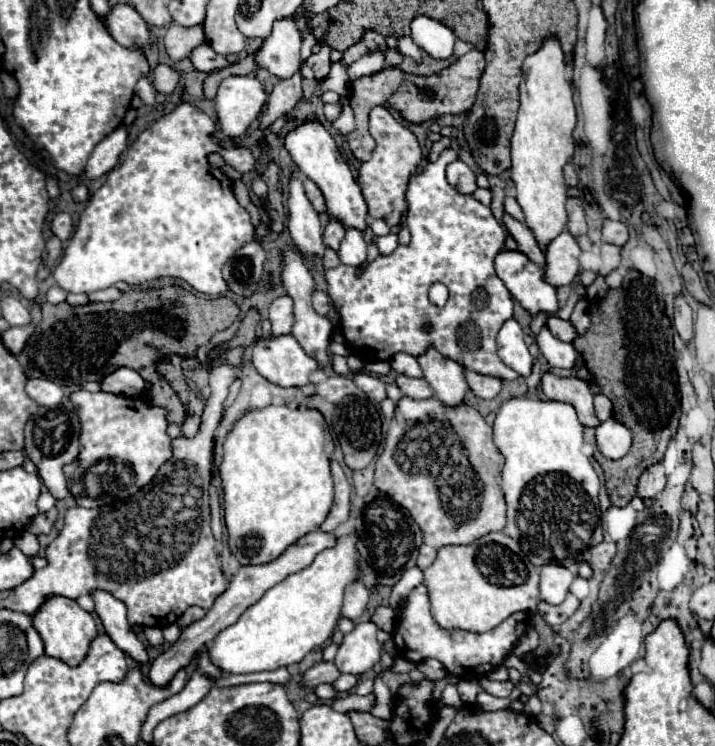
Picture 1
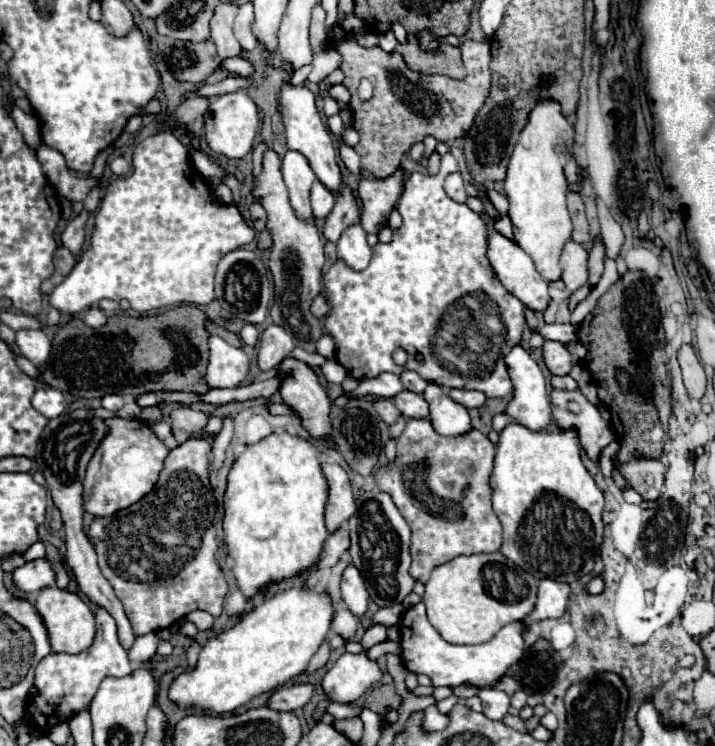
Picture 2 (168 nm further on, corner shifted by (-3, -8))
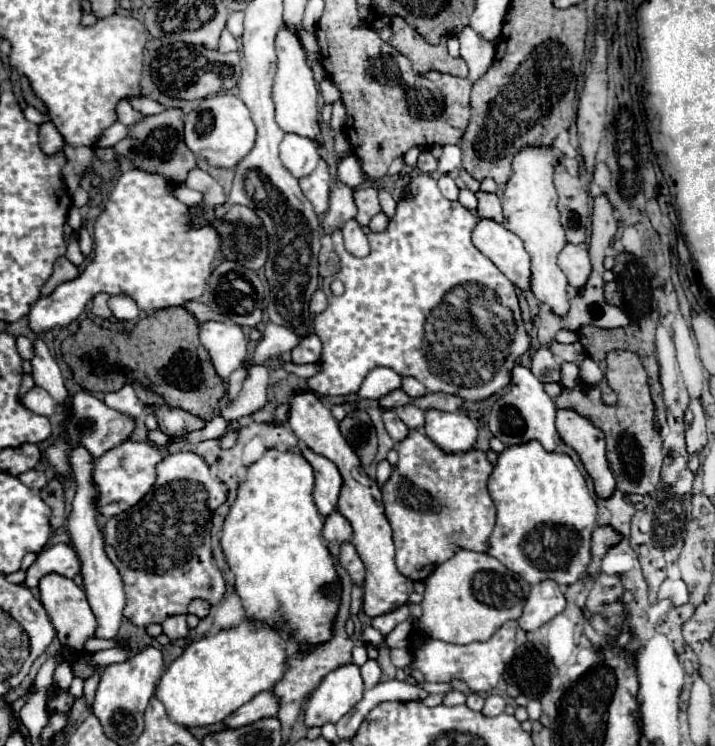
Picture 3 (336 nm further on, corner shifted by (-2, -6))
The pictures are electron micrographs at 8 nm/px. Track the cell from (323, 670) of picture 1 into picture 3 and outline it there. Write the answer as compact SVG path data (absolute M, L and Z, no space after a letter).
M263 691L259 695L255 695L251 701L247 701L243 707L239 707L235 713L231 713L225 723L227 727L241 727L241 725L249 725L261 717L271 717L277 715L279 711L279 697L273 691Z

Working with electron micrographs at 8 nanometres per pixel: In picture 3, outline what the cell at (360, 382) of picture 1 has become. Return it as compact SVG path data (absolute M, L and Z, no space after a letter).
M383 409L383 423L385 423L385 429L395 443L399 443L405 437L405 433L409 431L407 425L395 415L393 409Z

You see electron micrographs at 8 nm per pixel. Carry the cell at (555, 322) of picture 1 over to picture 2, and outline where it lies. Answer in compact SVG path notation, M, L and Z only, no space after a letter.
M546 341L542 345L542 355L544 355L544 363L552 375L568 375L570 373L572 361L570 361L570 353L568 353L566 345L562 345L558 341Z

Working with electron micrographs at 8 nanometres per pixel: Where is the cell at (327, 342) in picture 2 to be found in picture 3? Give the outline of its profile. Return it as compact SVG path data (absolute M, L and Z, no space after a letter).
M309 335L301 339L301 343L291 351L291 363L305 365L305 363L317 363L321 359L323 343L317 335Z

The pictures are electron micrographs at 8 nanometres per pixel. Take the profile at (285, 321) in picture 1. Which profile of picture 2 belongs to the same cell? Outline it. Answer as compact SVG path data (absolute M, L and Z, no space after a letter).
M268 325L260 337L260 347L258 347L260 371L276 369L282 363L282 359L288 357L292 349L294 349L294 343L290 335L278 325Z

